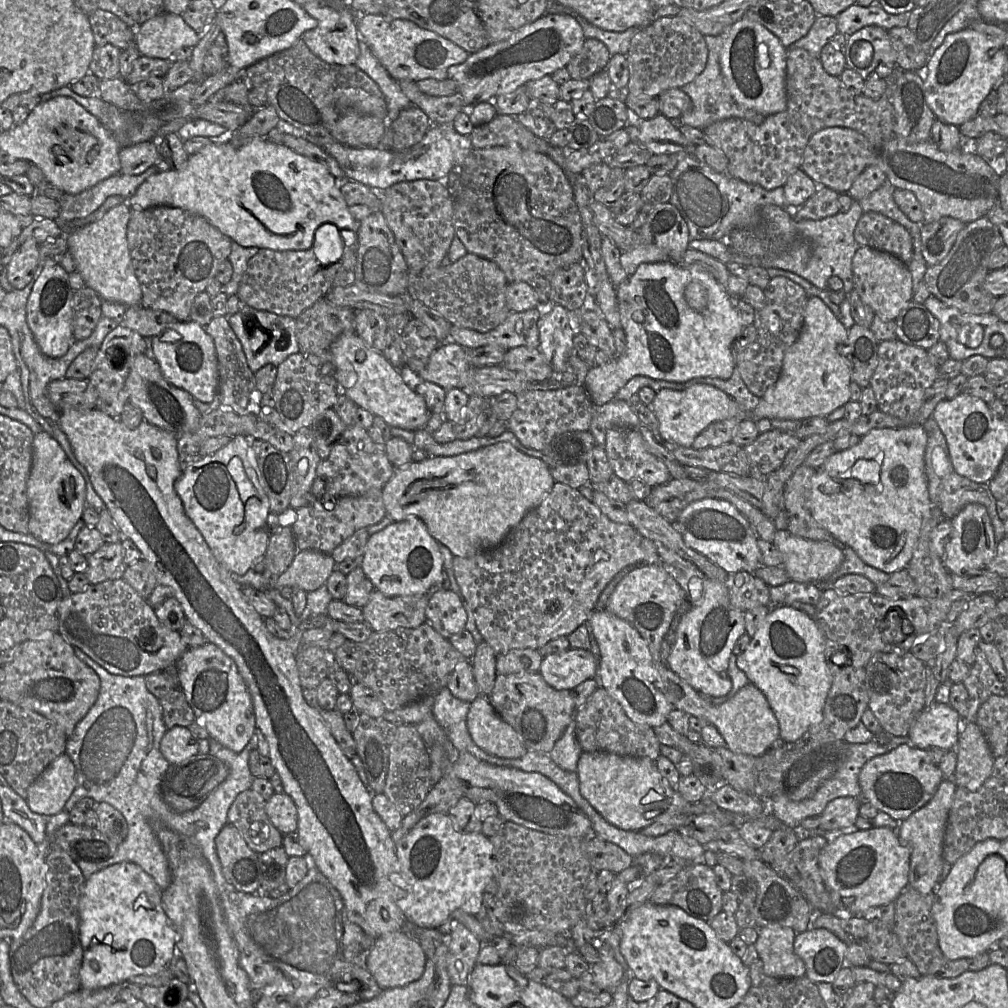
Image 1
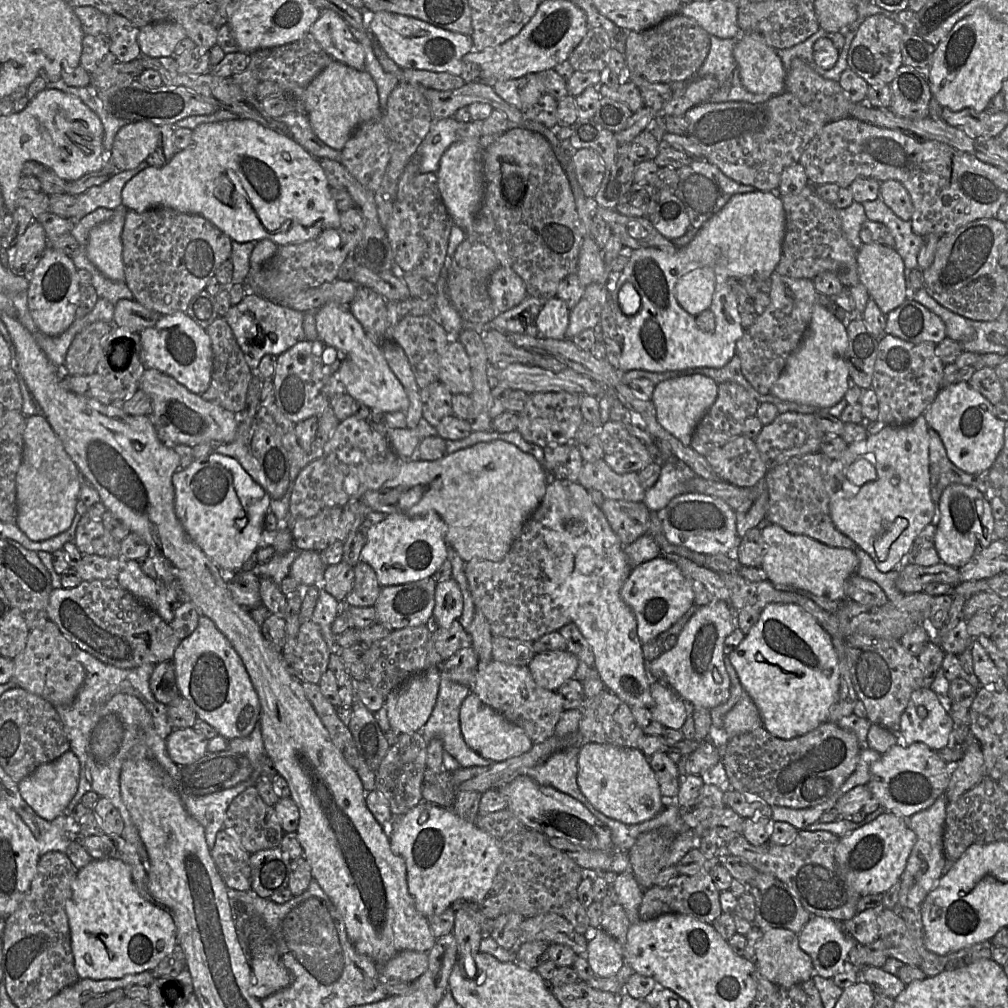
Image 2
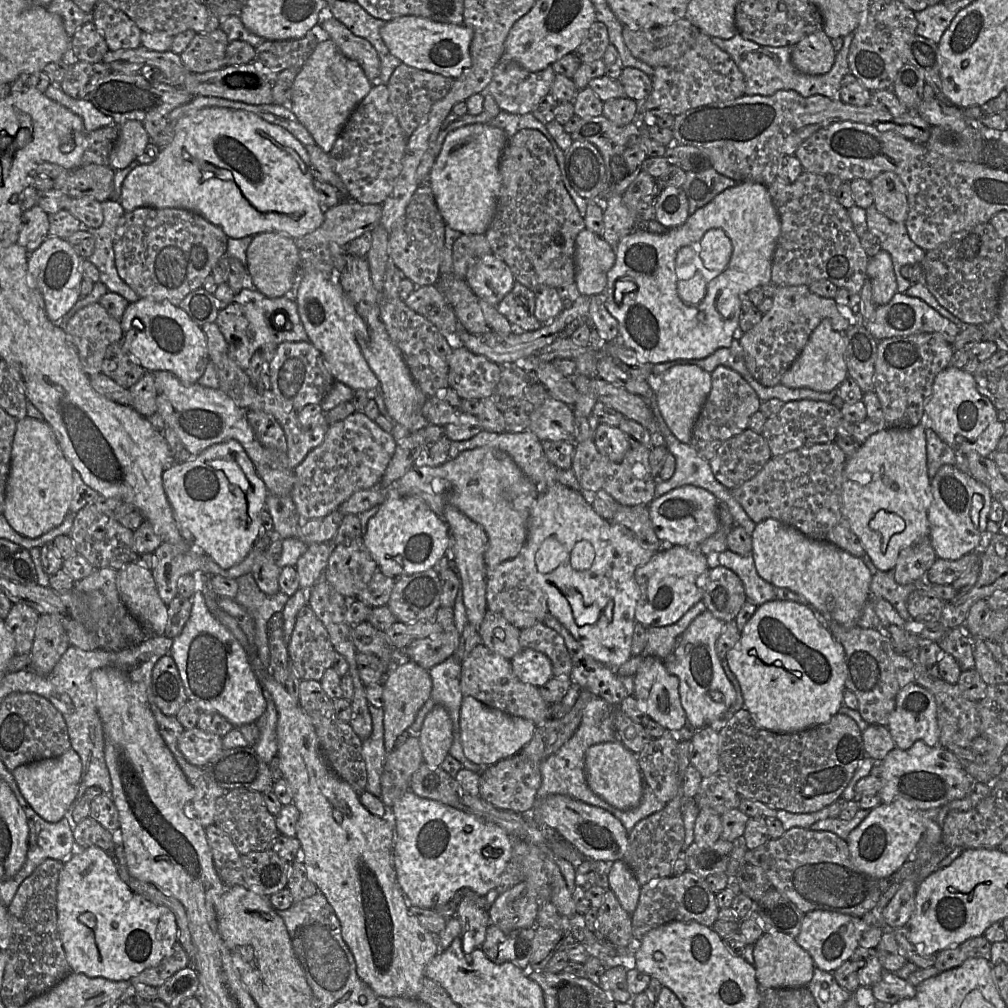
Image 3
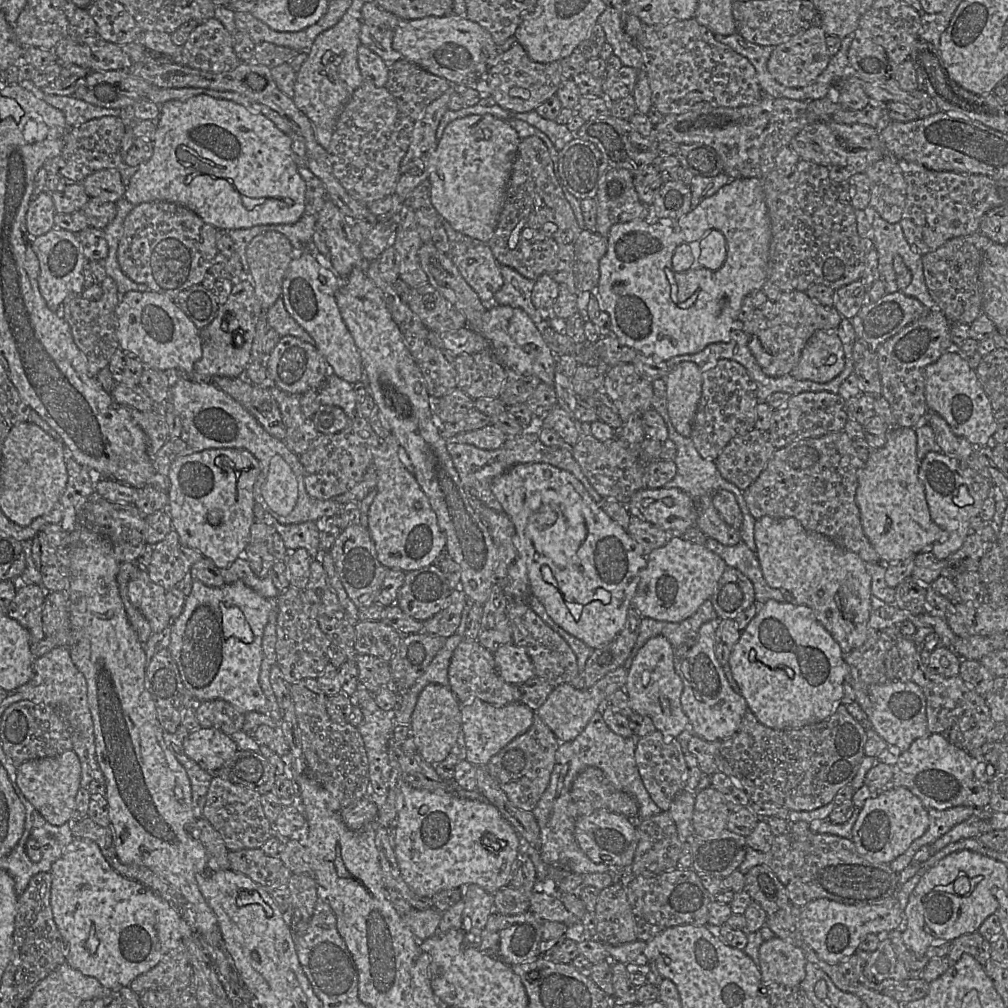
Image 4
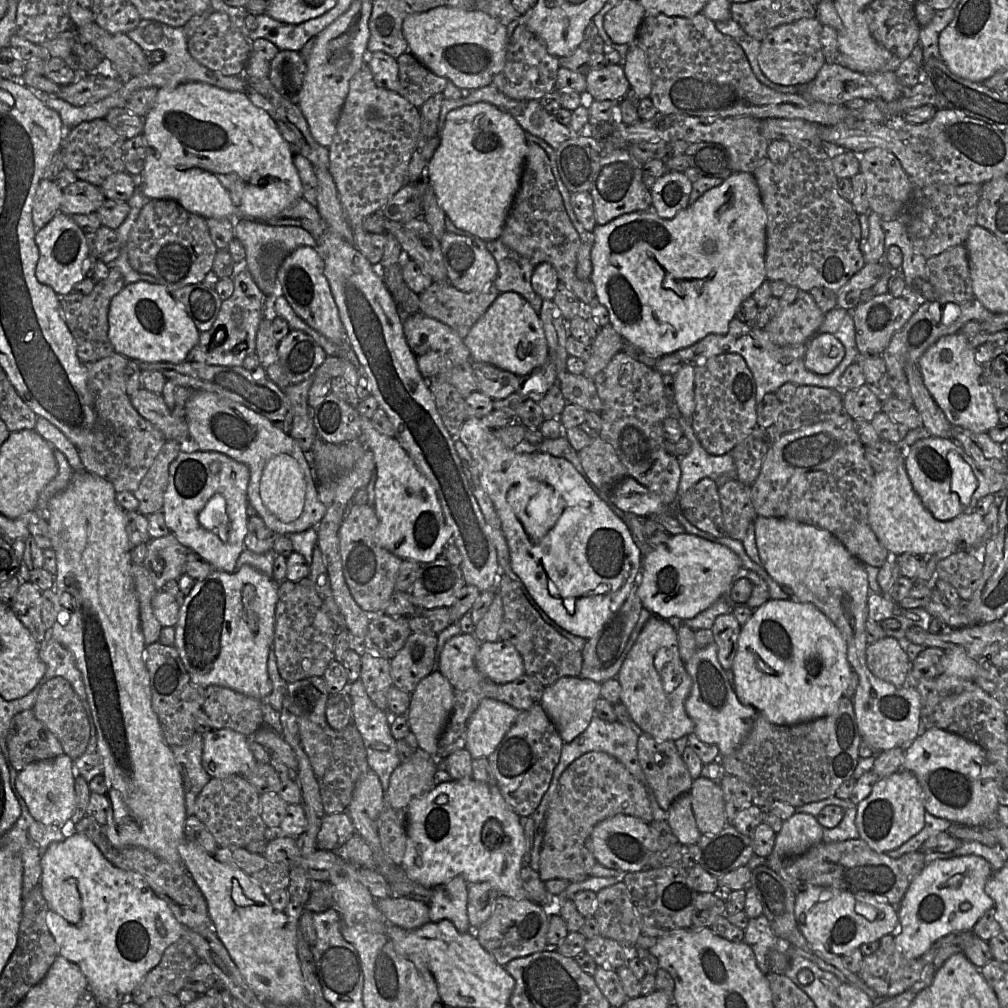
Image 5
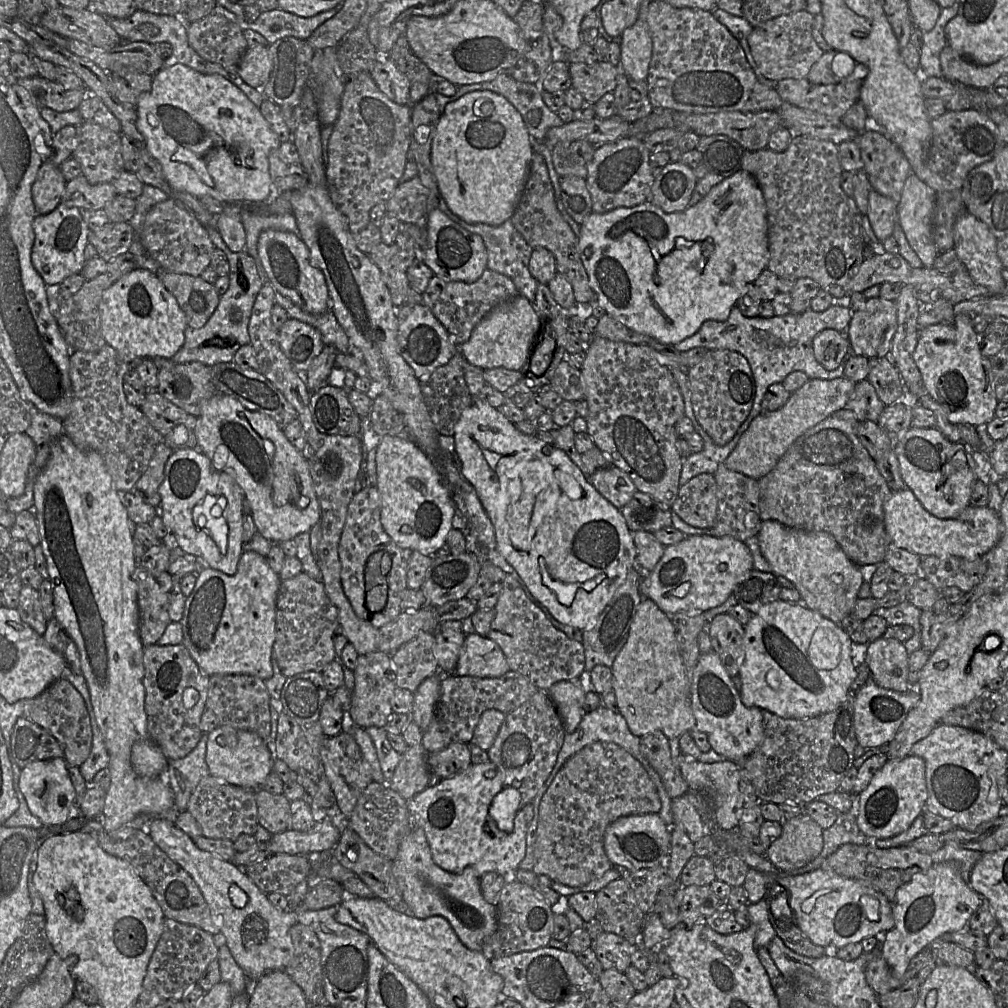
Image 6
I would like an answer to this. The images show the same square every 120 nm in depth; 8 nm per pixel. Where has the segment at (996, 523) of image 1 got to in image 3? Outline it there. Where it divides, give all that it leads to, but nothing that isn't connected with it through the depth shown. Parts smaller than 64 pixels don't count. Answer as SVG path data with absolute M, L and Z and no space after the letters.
M932 428L925 429L927 473L930 480L943 465L956 466L969 473L965 456L956 455L955 451L943 442Z

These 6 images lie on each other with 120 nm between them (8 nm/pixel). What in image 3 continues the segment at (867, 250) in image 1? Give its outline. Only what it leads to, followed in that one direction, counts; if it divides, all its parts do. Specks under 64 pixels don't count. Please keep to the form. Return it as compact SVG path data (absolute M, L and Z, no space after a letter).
M881 249L874 257L870 257L866 274L871 281L875 304L878 306L887 304L897 293L897 282L890 254Z

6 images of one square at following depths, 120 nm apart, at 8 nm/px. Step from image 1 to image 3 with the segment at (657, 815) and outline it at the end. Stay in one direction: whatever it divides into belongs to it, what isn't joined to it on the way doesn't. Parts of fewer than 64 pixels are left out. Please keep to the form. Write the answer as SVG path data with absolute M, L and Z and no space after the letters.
M619 740L590 746L586 750L584 761L587 784L596 795L620 810L629 810L639 805L644 780L638 766L637 755Z

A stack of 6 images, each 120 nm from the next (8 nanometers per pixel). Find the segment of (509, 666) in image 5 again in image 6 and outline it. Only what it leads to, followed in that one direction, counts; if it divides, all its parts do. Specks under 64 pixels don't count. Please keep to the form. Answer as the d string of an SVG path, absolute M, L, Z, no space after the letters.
M475 632L466 635L454 675L498 678L508 671L506 657L495 641Z

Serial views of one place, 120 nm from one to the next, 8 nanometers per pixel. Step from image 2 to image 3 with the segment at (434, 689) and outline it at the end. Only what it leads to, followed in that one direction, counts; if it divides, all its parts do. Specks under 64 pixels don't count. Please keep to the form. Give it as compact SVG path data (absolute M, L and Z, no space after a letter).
M405 659L390 670L383 681L383 686L384 747L388 754L396 749L396 739L413 724L418 711L429 699L432 690L432 680L428 670L410 659Z

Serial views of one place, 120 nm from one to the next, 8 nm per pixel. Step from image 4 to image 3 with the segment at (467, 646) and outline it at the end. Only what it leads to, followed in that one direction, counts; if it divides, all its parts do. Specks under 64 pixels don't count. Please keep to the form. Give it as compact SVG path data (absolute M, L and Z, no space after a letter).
M478 643L461 662L460 690L488 707L512 716L521 717L540 726L551 718L551 704L539 693L538 687L521 682L514 674L510 660Z

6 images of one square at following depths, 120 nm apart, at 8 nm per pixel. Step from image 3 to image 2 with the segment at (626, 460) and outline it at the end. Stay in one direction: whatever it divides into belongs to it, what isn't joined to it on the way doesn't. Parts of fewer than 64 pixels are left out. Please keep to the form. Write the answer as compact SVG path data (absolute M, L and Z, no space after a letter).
M603 459L584 462L577 483L599 491L604 499L642 502L646 493L637 472L618 474Z

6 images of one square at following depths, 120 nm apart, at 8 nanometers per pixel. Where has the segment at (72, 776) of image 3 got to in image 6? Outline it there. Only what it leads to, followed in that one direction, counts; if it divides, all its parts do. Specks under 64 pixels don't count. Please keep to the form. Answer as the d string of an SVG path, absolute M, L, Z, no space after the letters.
M63 757L27 764L21 770L19 788L31 813L44 825L63 824L73 815L74 810L77 810L76 792L69 777L68 764Z

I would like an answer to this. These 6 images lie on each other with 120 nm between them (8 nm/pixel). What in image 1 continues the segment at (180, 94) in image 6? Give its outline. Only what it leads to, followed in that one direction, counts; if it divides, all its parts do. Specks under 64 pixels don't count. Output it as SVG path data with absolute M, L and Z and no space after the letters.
M255 138L240 147L230 142L213 142L190 155L182 169L171 169L151 175L134 195L128 198L128 204L131 209L177 207L207 219L242 247L274 251L312 248L315 231L324 223L333 223L340 230L348 229L354 232L358 232L359 223L347 208L339 182L322 164L266 138Z

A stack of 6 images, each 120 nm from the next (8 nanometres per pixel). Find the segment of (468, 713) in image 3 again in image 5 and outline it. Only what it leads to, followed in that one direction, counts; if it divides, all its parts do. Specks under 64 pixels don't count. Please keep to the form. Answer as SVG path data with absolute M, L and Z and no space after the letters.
M484 698L471 714L466 728L465 748L473 759L492 754L516 721L520 711L512 706Z

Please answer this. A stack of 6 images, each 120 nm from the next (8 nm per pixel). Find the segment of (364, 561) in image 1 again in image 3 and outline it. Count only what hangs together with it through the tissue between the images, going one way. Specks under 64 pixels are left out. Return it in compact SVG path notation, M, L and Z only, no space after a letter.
M390 491L389 496L380 505L378 512L369 519L363 542L370 555L385 576L398 578L427 571L451 549L451 535L443 518L437 516L429 505L419 497L403 496L396 491Z

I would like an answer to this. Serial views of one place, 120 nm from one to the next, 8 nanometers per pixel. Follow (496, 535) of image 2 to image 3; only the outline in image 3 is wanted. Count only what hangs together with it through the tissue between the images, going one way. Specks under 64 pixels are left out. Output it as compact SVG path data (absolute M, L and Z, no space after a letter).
M483 446L465 450L439 466L413 465L390 487L376 484L370 489L356 491L339 506L338 511L343 515L359 515L380 506L390 491L421 498L440 518L443 518L445 507L451 505L478 523L488 537L485 564L493 567L514 558L524 545L530 511L539 495L539 486L523 474L506 452Z

